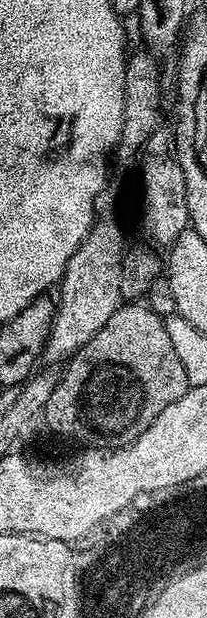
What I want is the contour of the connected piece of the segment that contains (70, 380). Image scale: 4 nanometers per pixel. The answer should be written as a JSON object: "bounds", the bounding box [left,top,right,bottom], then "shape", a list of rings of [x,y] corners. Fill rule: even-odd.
{"bounds":[45,303,191,451],"shape":[[[142,303],[119,305],[112,319],[108,319],[108,323],[88,339],[86,346],[65,362],[64,368],[66,370],[60,373],[52,391],[52,399],[48,399],[45,428],[70,441],[79,441],[79,446],[97,447],[103,451],[130,445],[141,433],[148,431],[156,415],[160,415],[168,403],[176,403],[176,399],[191,388],[184,366],[168,339],[165,320]]]}

